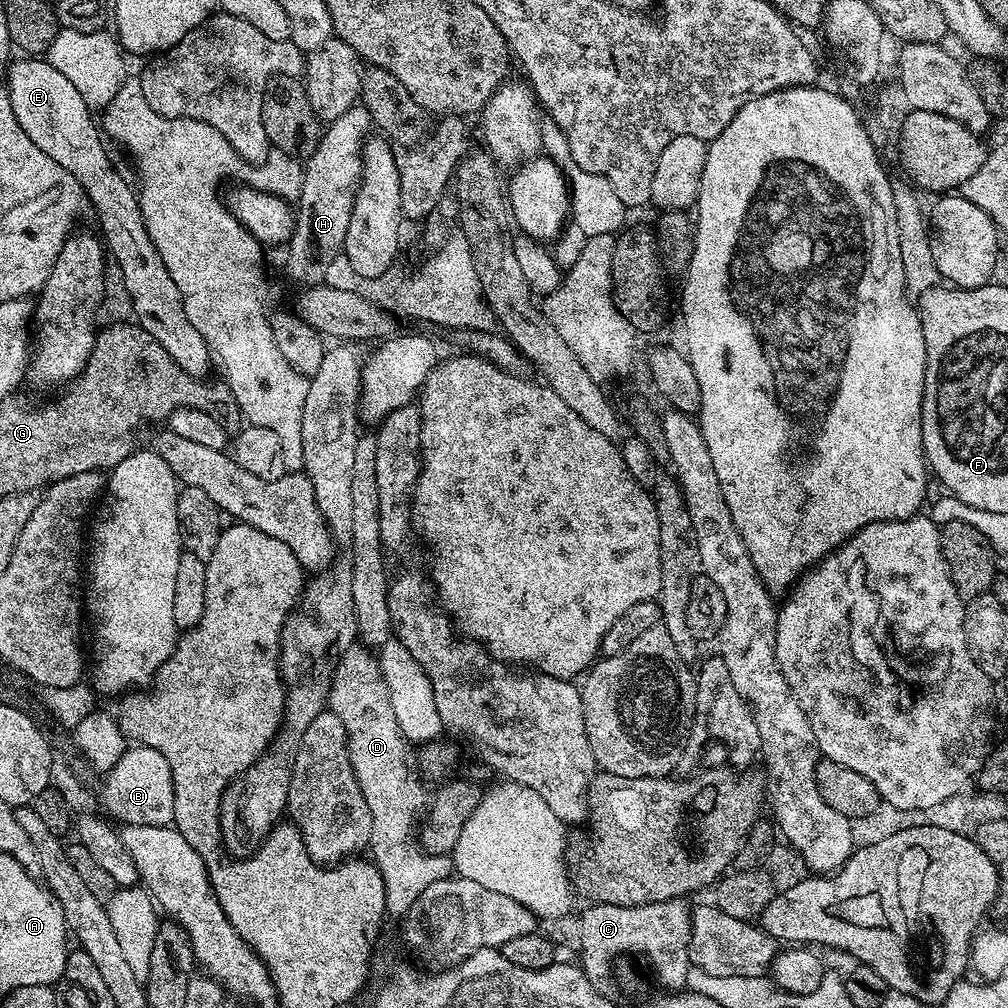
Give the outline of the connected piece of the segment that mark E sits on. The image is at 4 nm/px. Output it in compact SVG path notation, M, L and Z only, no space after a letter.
M20 58L13 59L7 65L8 85L6 91L10 98L10 106L14 106L14 118L18 118L18 126L26 130L26 138L42 150L42 154L47 154L49 158L54 158L62 170L70 170L74 178L84 187L84 195L90 208L96 211L96 220L100 223L98 229L107 251L116 259L116 264L120 267L120 276L124 279L124 288L128 291L128 296L132 299L132 312L135 323L140 325L182 370L186 370L191 376L201 378L207 377L208 360L210 361L210 349L205 344L202 334L190 326L190 318L186 318L186 306L184 305L184 289L170 278L170 270L166 270L166 262L162 262L162 254L154 246L150 234L146 230L146 222L142 218L140 209L140 198L135 187L128 185L128 180L112 165L112 160L108 157L108 152L104 149L105 137L98 127L98 120L94 117L93 109L88 107L86 98L78 94L78 90L70 83L70 78L54 70L54 66L44 58Z

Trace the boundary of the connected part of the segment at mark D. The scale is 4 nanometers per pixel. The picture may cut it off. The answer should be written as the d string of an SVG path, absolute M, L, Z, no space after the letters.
M348 646L343 652L332 674L327 707L338 714L346 728L350 766L354 766L362 798L366 798L366 806L370 806L370 856L384 879L388 908L407 910L423 890L440 879L451 877L454 865L451 855L426 852L420 845L418 825L429 807L430 796L424 793L425 781L413 757L412 760L408 757L410 744L404 739L398 718L394 718L379 659L364 646Z

